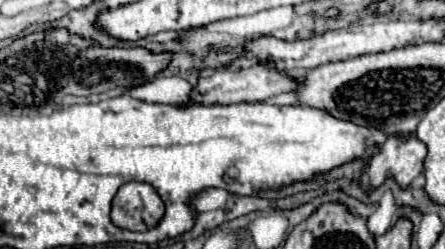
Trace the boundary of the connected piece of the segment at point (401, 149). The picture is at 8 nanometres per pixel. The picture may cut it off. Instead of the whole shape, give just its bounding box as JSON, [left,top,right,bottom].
[368,136,426,190]

